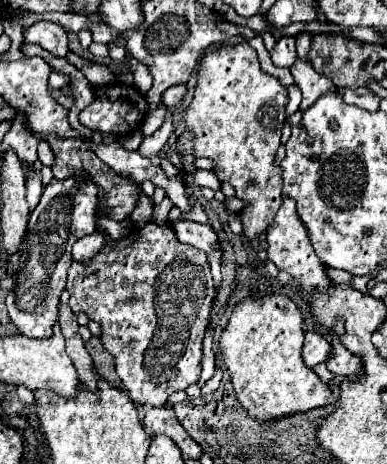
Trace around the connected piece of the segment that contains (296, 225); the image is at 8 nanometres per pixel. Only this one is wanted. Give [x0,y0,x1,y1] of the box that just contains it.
[266,197,330,295]

